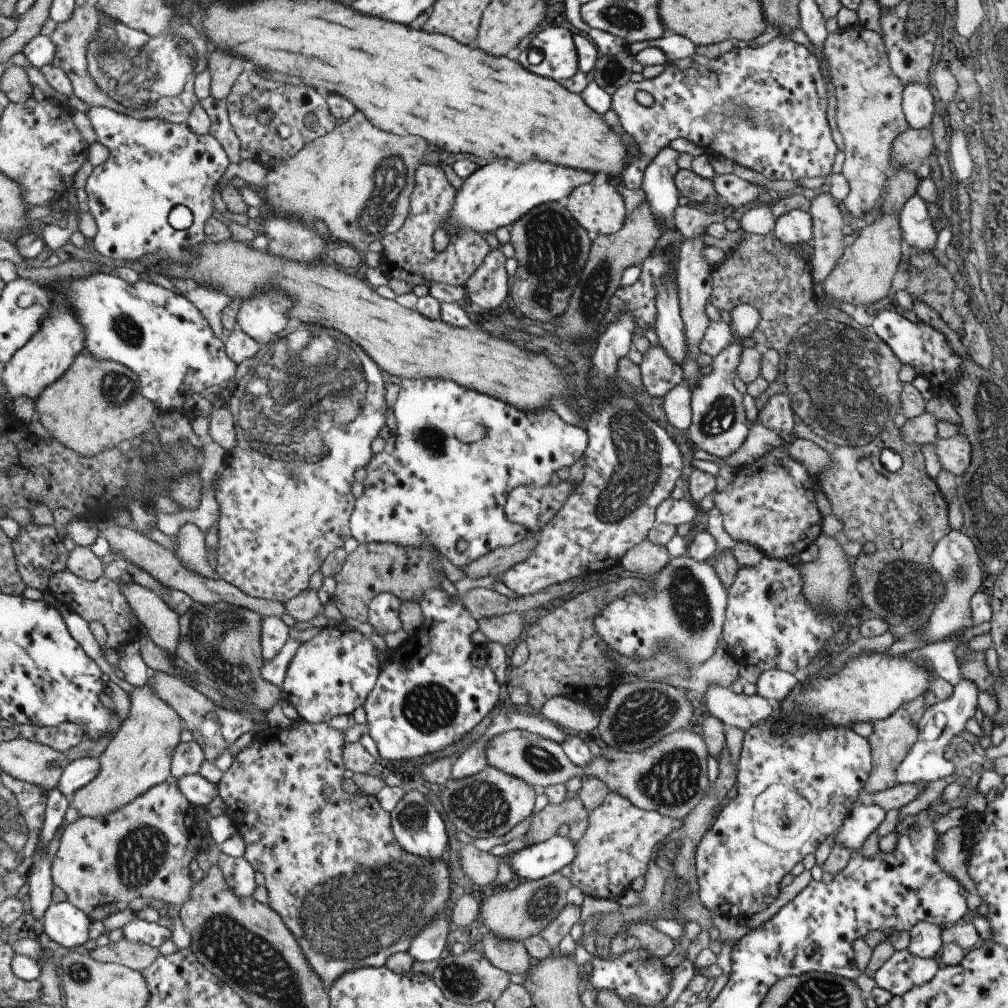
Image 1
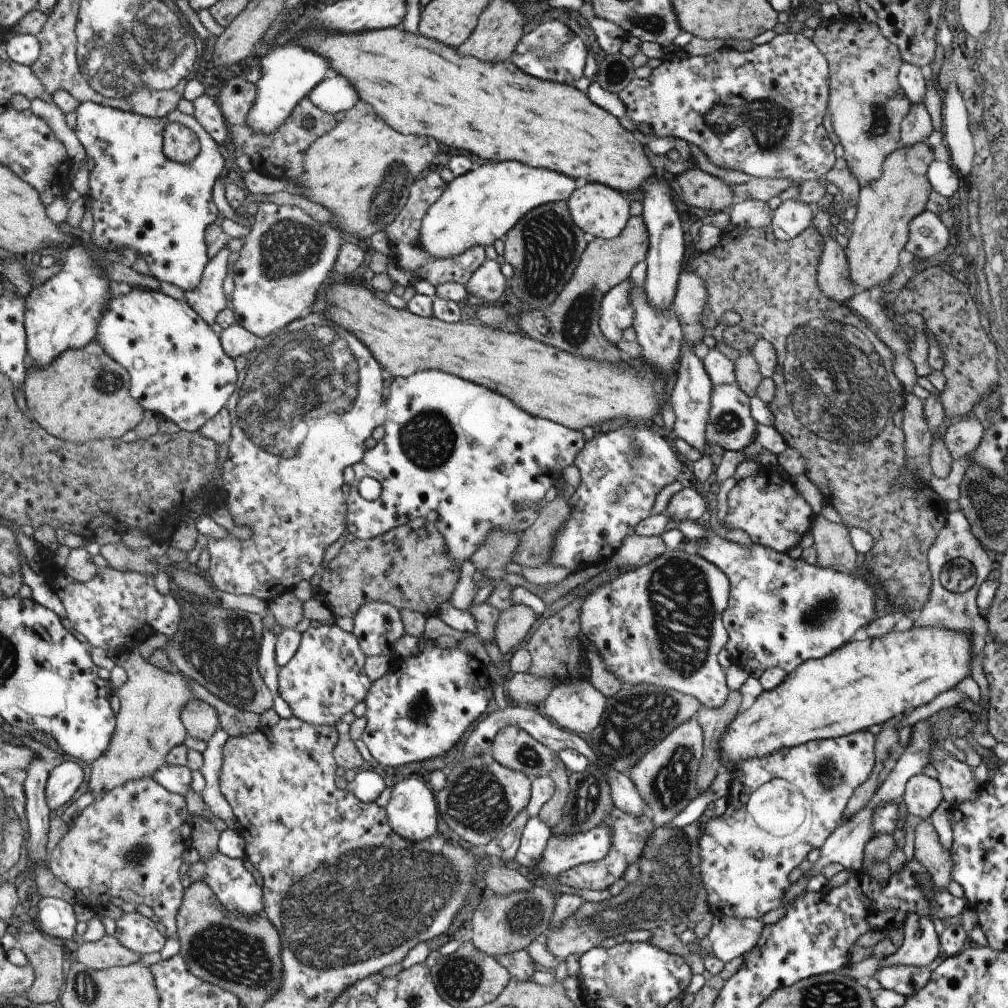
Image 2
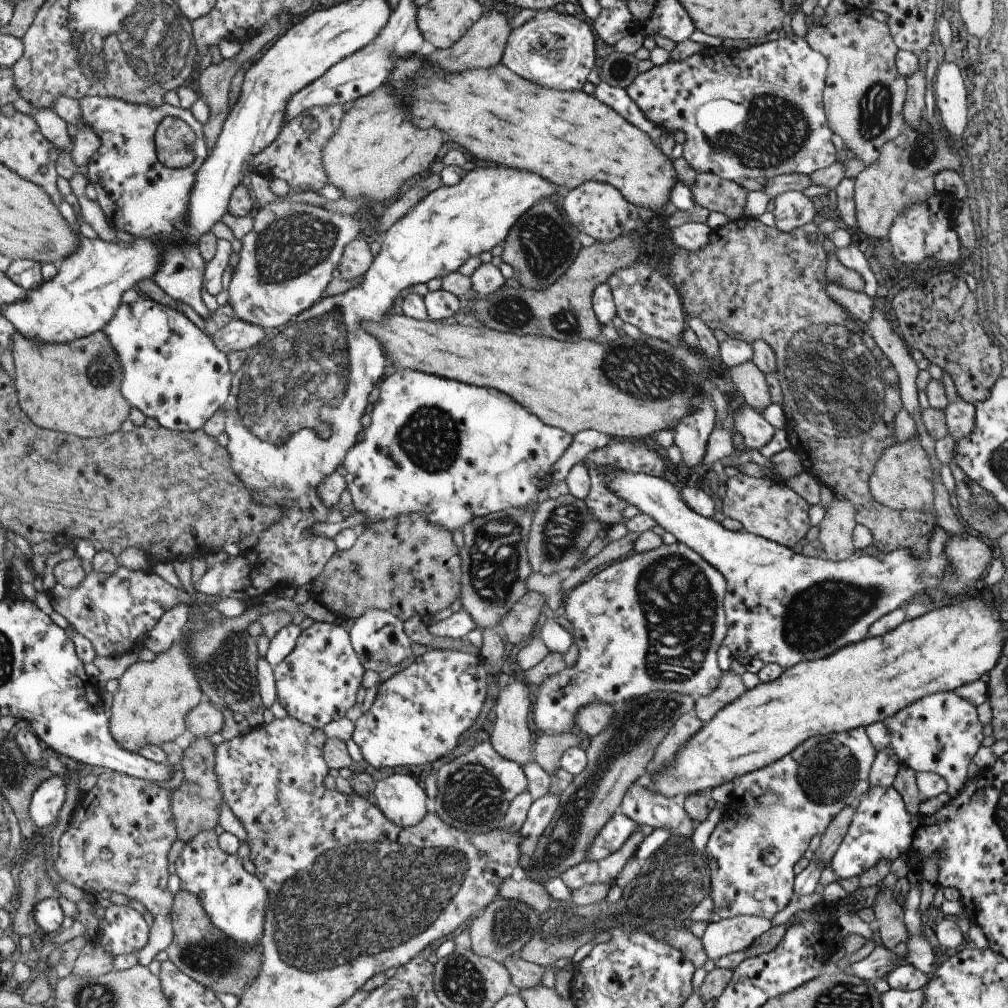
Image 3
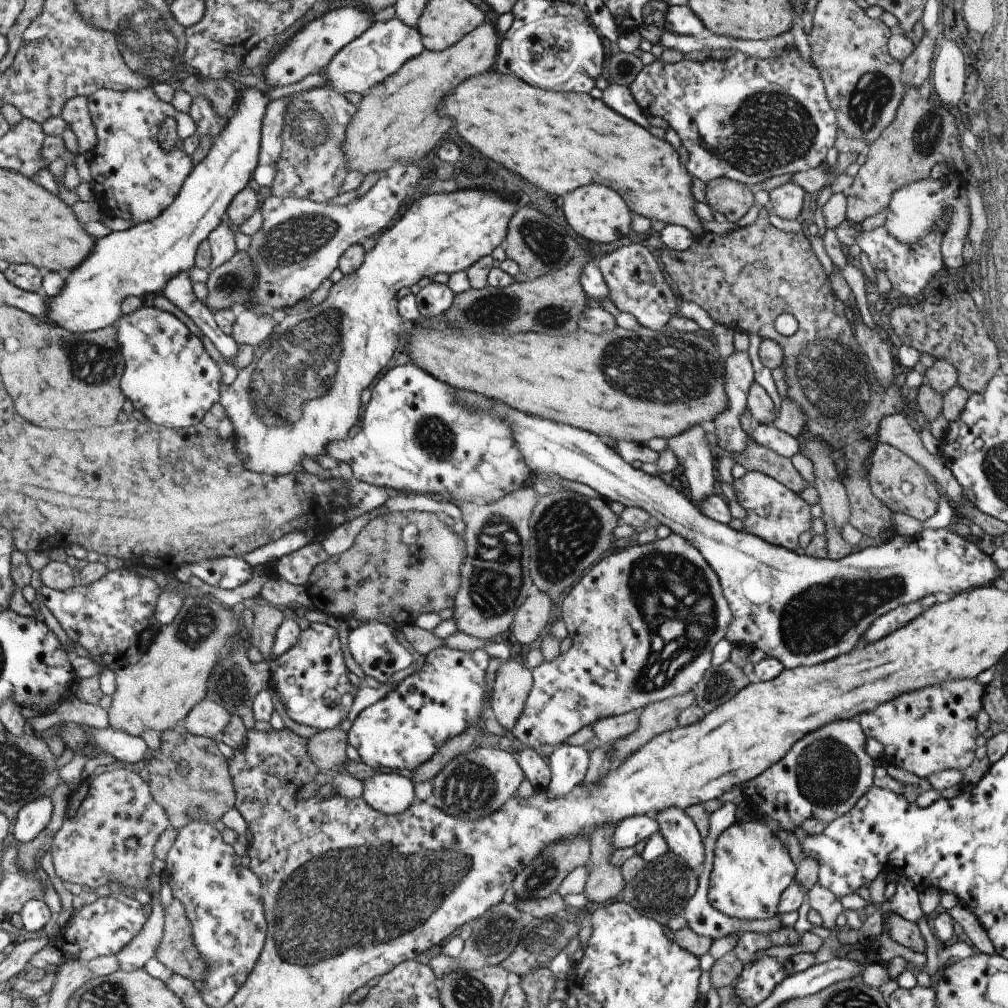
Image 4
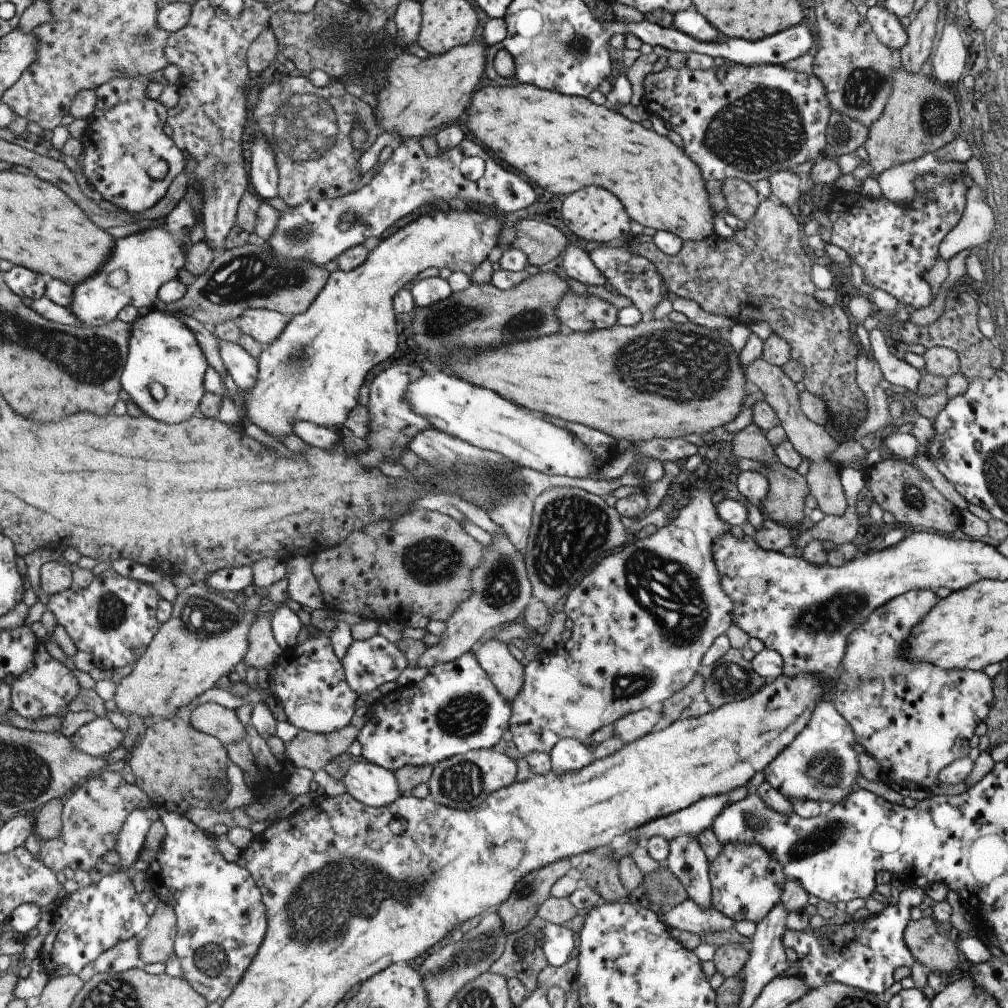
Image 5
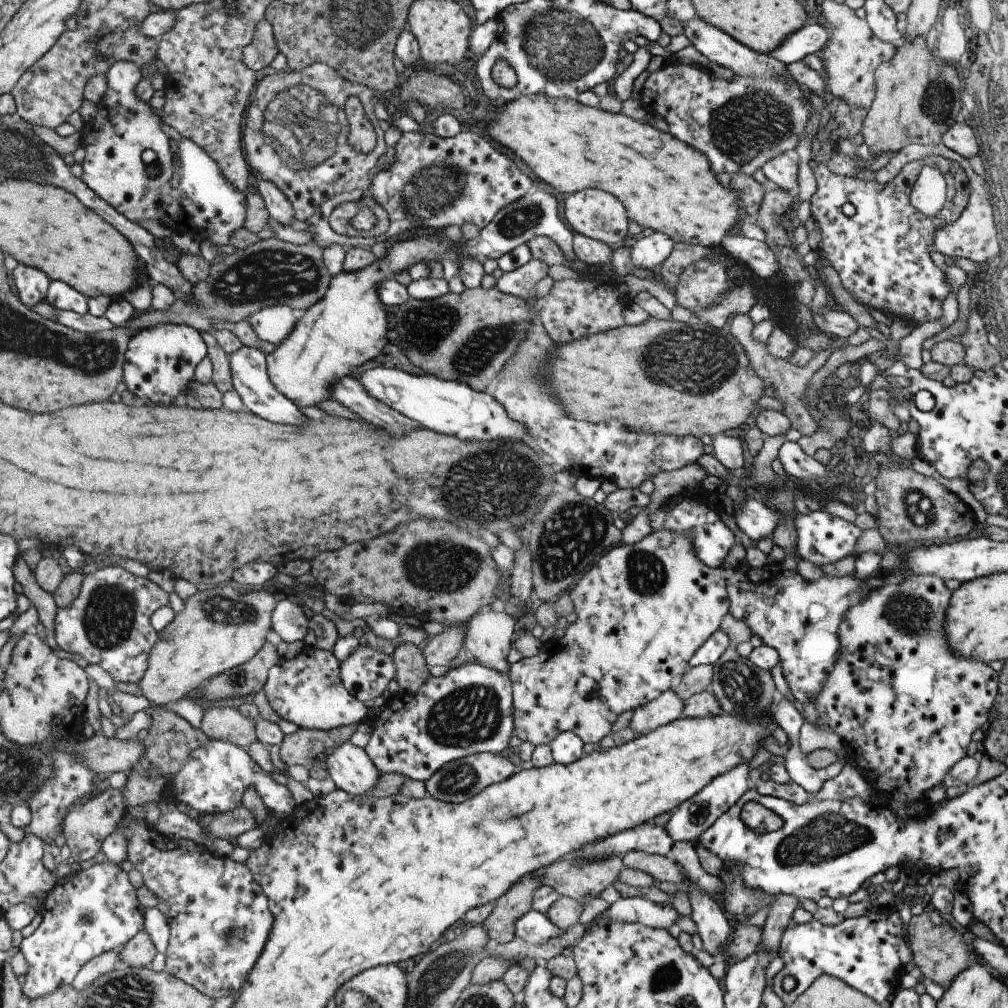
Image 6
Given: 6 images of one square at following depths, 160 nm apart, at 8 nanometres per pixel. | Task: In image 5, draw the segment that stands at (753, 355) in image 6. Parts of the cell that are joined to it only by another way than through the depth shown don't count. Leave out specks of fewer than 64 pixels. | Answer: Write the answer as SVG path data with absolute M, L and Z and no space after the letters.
M757 357L746 368L744 377L759 388L764 399L775 411L780 425L783 427L785 440L791 443L801 459L807 459L808 473L804 477L806 478L808 494L815 498L819 510L824 514L842 514L847 506L845 496L839 483L835 464L827 459L827 456L837 448L839 442L824 429L823 425L816 425L805 409L799 406L801 402L797 400L797 393L799 393L800 386L794 384L781 370L781 367L767 364L761 357Z

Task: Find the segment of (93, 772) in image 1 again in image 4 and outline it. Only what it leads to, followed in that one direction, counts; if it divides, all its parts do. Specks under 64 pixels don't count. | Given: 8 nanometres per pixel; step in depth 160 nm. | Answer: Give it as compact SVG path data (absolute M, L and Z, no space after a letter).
M52 795L37 797L26 804L17 815L13 836L15 841L29 842L37 838L51 822L54 815Z

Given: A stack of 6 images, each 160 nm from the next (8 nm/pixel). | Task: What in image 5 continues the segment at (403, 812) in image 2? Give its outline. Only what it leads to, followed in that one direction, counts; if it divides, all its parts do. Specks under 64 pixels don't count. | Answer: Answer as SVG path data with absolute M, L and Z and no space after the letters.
M367 761L351 764L340 781L347 793L370 807L387 806L401 795L393 772Z

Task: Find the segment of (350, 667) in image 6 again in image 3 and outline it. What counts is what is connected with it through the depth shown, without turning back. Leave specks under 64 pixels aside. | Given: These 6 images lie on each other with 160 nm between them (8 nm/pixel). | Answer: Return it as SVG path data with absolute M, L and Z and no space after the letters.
M369 609L355 617L350 630L350 643L359 662L365 671L374 670L377 674L385 676L406 664L406 659L413 656L410 640L405 636L402 621L394 614L381 609Z

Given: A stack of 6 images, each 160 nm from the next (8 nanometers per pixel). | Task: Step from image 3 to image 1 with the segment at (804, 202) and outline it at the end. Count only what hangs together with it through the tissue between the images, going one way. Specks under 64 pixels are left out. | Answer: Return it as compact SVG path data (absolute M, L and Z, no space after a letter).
M791 209L777 217L772 230L774 237L782 244L810 244L812 240L812 222L810 214Z

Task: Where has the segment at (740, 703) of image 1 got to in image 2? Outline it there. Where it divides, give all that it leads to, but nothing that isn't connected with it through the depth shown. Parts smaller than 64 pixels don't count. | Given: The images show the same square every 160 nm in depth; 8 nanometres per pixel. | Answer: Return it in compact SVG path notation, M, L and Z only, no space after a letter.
M666 549L644 567L621 571L615 579L587 594L580 606L580 632L597 649L607 670L617 676L623 687L643 683L673 689L691 695L707 709L718 709L725 704L730 691L716 657L728 637L721 613L729 589L727 577L714 564L691 550Z

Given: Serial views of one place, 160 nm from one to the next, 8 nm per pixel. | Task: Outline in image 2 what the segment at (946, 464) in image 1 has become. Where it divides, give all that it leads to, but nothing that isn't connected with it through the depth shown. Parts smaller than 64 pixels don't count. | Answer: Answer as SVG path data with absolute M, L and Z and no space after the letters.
M969 415L951 423L943 435L942 441L953 461L963 462L977 448L984 434L982 424Z

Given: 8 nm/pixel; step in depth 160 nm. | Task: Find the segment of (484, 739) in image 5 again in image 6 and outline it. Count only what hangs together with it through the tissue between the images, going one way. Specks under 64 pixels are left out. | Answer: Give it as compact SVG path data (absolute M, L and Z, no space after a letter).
M475 661L464 662L442 676L429 675L417 692L403 692L397 704L385 704L378 714L371 715L368 725L371 732L363 749L380 774L399 773L407 779L425 782L446 762L477 753L499 755L505 750L514 725L511 682L506 674Z

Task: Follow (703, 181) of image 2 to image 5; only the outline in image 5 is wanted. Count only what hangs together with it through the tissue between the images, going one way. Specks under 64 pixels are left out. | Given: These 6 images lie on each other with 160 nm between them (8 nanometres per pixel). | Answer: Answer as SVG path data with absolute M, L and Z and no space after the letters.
M723 179L721 194L725 199L727 212L744 223L754 215L761 199L754 187L739 179Z

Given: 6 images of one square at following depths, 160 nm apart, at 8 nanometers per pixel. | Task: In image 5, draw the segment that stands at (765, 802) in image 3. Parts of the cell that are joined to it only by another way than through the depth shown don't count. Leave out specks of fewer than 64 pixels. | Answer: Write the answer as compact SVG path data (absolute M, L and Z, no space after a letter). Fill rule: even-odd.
M826 691L811 711L805 728L762 770L764 781L785 799L817 801L822 807L841 803L857 790L854 780L859 776L859 766L853 750L853 744L856 743L854 738L851 727L835 710L829 691ZM726 842L719 854L708 863L710 906L733 922L750 920L758 923L780 902L786 878L779 862L771 858L759 844L733 844Z

